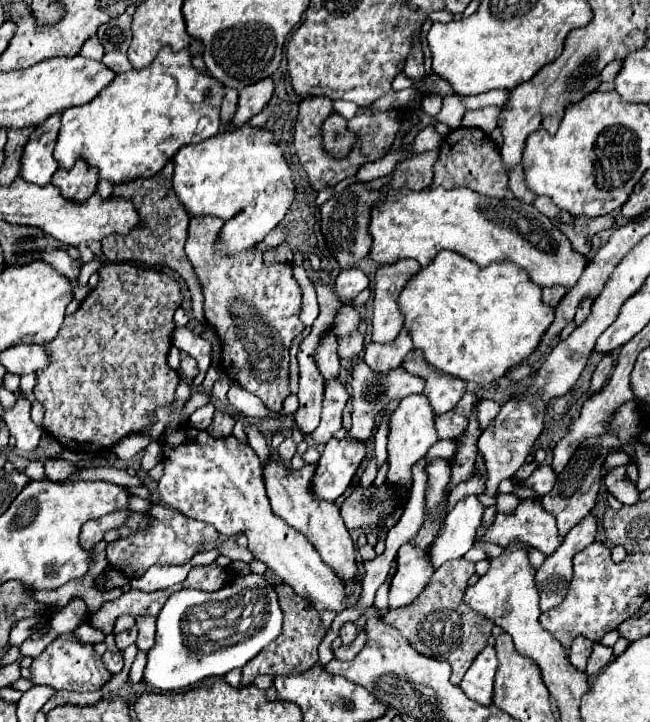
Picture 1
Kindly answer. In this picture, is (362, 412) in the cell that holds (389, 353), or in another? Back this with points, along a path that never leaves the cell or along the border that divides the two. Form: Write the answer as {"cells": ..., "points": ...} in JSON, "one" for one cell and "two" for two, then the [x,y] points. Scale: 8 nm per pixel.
{"cells":"two","points":[[361,357],[376,374],[383,376],[388,375],[392,370],[402,365]]}

